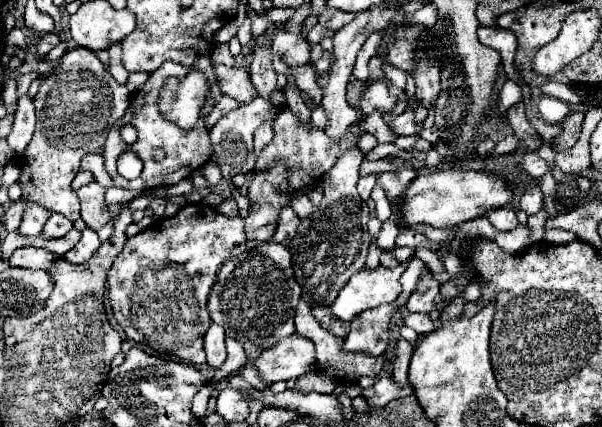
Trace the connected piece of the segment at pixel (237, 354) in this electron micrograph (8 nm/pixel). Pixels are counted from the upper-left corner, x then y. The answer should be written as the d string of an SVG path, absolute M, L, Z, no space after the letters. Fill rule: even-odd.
M227 338L227 360L225 360L225 364L221 368L215 370L215 378L213 380L215 382L223 380L229 374L235 374L245 364L247 364L247 352L243 352L243 348L241 348L241 344L237 340Z

